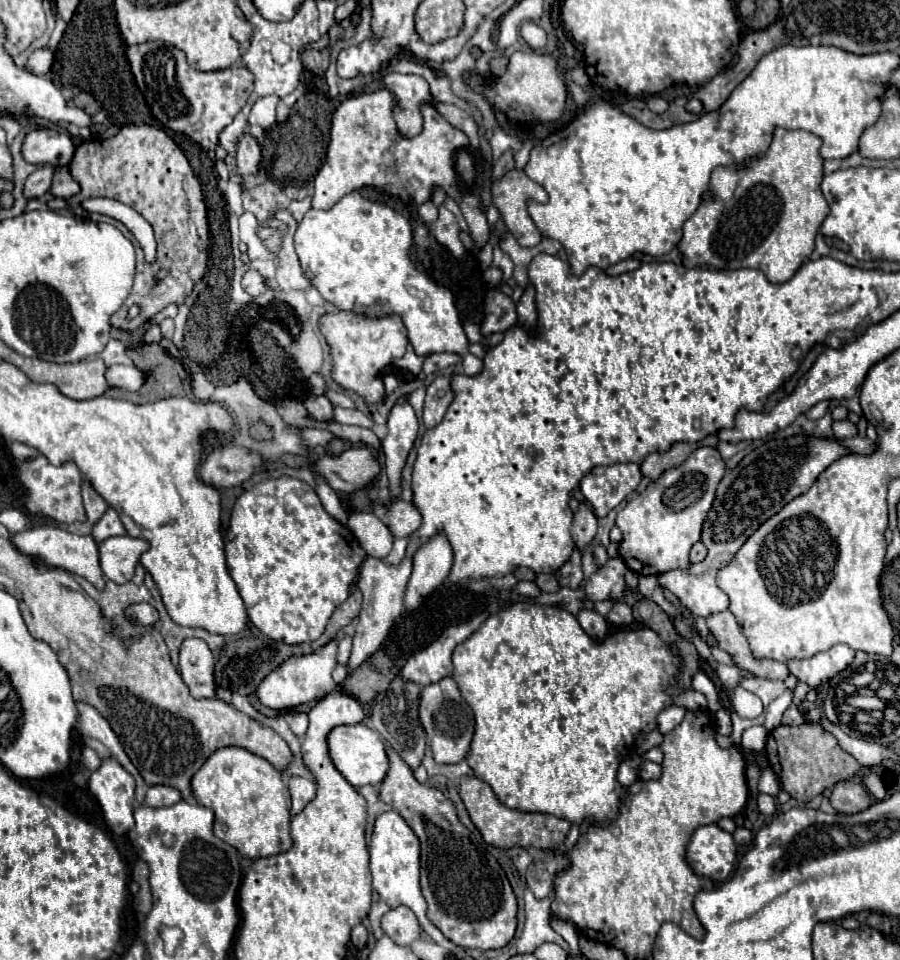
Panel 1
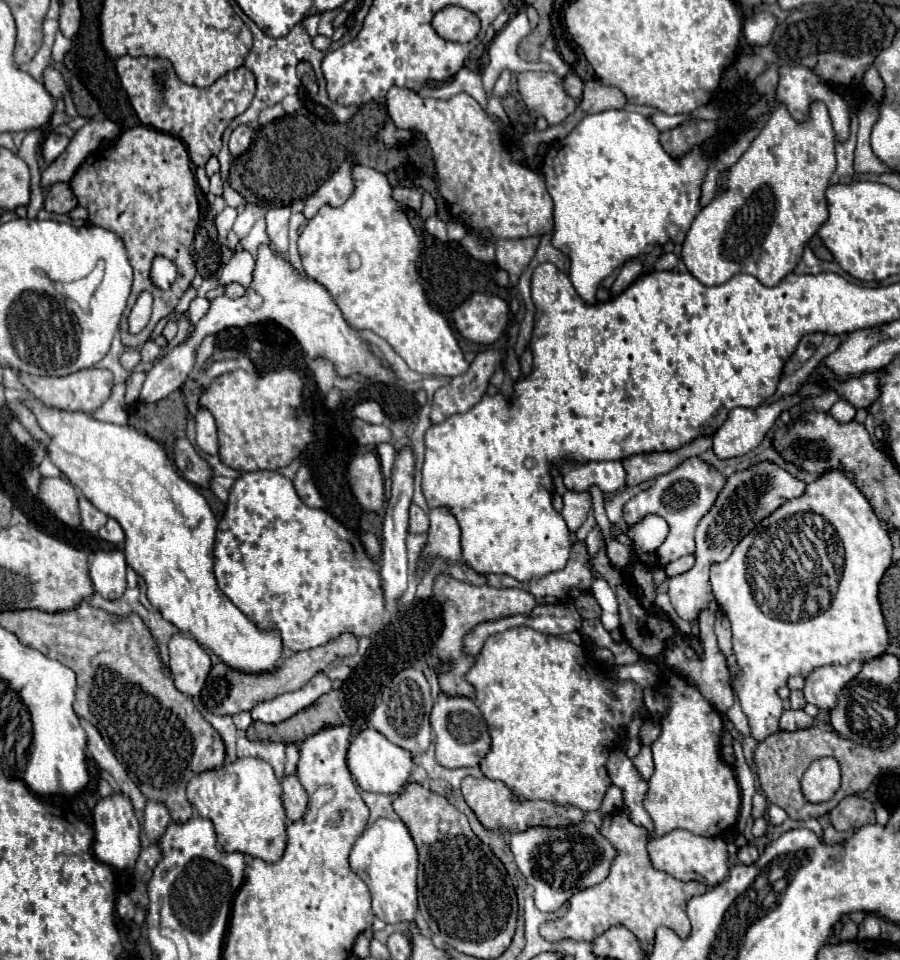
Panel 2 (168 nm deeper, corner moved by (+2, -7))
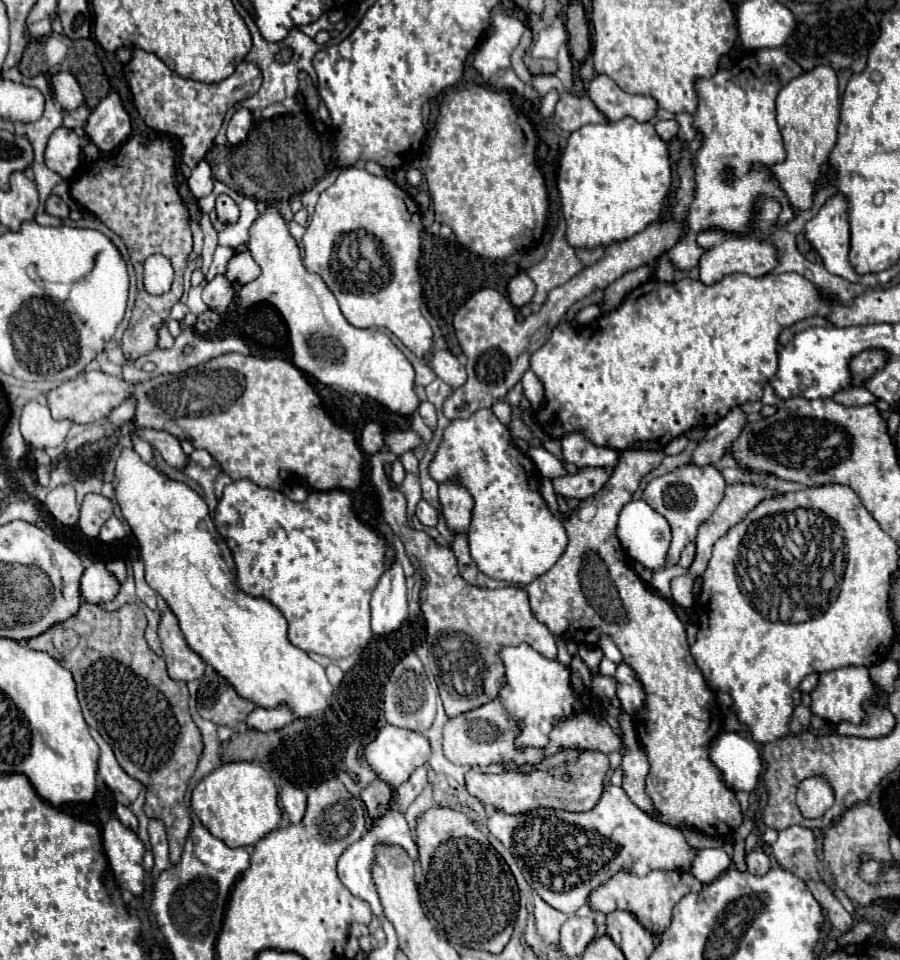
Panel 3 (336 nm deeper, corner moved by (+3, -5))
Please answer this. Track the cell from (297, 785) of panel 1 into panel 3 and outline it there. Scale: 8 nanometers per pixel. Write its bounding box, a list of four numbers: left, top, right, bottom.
[282,784,306,824]

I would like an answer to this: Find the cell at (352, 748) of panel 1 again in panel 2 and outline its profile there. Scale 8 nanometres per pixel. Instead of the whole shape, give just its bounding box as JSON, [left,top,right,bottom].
[347,728,413,794]

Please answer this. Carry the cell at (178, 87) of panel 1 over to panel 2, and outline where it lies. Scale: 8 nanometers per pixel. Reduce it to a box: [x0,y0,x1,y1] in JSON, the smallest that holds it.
[117,56,255,166]

